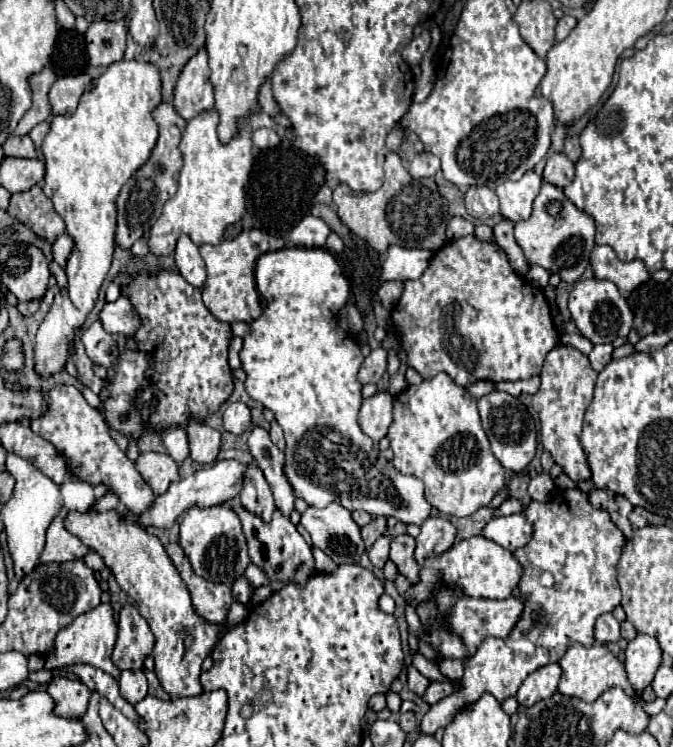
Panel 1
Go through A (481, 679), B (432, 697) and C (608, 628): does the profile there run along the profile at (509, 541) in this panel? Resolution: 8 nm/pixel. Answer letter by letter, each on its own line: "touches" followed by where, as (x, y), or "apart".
A: touches (531, 534)
B: apart
C: apart

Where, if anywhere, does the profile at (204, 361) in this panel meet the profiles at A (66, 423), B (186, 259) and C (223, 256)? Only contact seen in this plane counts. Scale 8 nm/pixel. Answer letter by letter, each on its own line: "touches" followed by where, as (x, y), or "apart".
A: touches (105, 419)
B: touches (186, 280)
C: touches (209, 310)

